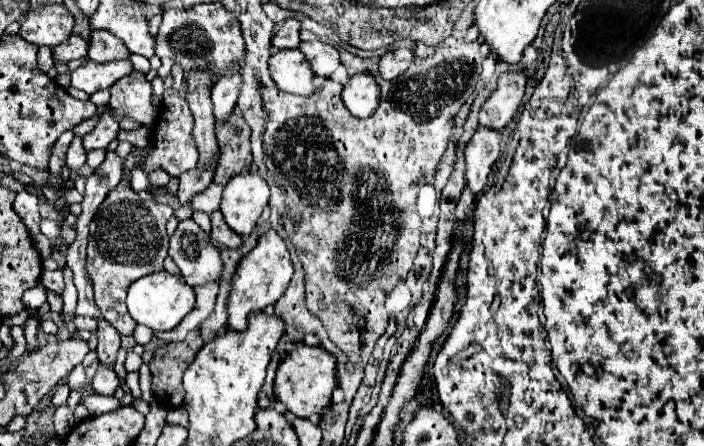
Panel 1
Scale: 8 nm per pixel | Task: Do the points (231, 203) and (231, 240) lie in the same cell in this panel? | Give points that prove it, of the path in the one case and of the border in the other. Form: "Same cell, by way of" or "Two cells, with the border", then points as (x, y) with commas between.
Two cells, with the border (220, 210), (222, 212), (222, 215), (224, 216), (224, 219), (226, 220), (226, 223), (230, 226), (230, 229), (233, 229), (240, 237), (243, 238)

